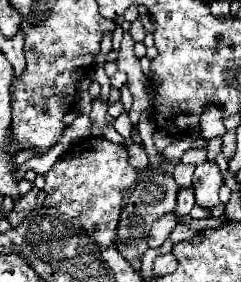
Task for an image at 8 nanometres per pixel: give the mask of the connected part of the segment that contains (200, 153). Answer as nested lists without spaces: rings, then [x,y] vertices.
[[[186,150],[180,162],[186,166],[198,166],[200,162],[206,162],[206,150]]]

